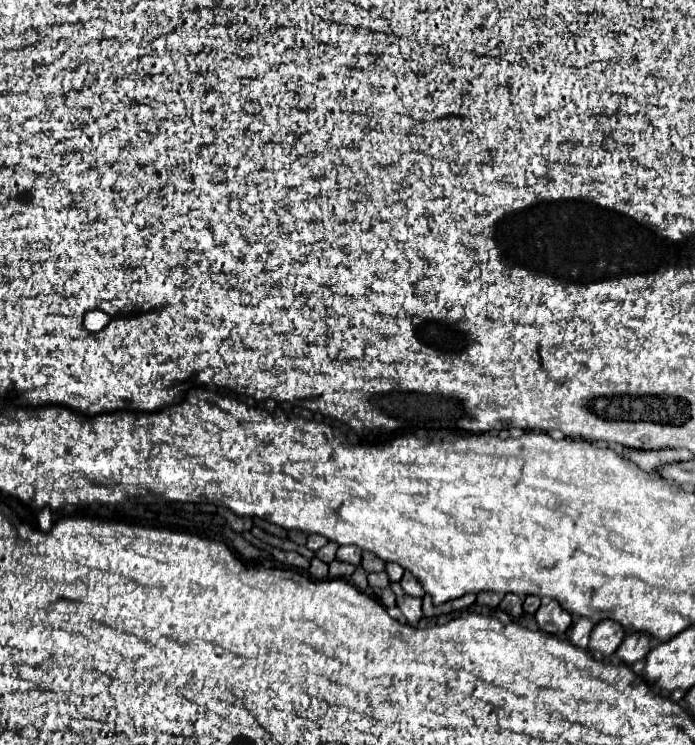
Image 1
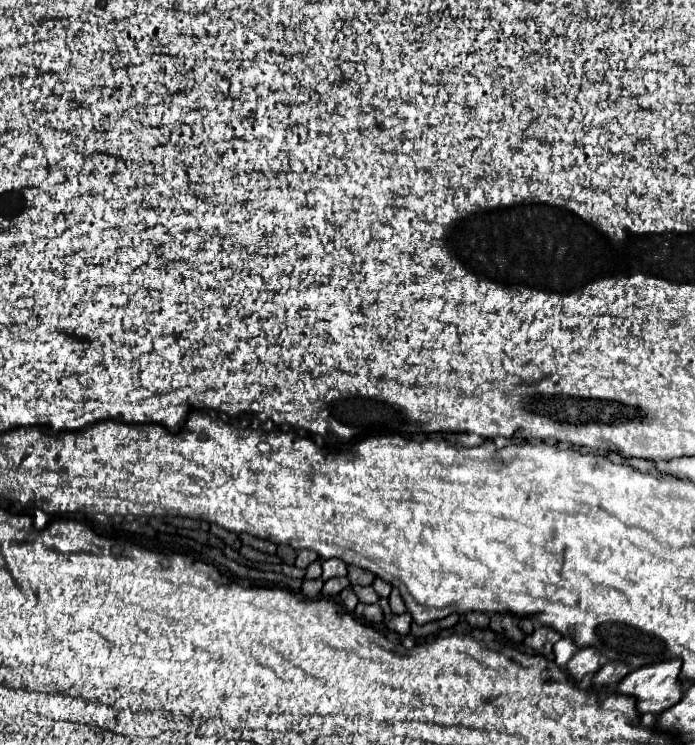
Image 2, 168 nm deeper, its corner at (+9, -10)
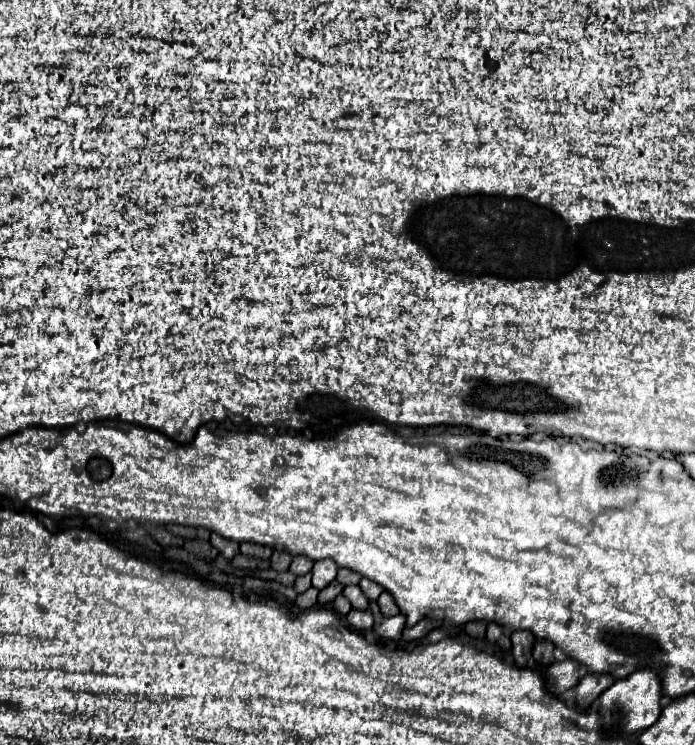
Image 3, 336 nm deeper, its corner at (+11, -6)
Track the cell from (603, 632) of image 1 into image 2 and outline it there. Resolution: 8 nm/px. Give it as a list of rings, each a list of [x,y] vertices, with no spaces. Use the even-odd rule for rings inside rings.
[[[582,648],[578,650],[572,660],[566,664],[566,672],[570,674],[570,678],[574,678],[576,682],[582,680],[582,676],[586,674],[594,674],[600,668],[600,654],[594,648]]]

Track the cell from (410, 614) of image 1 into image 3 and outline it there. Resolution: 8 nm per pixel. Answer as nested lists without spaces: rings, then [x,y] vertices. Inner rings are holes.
[[[398,614],[398,616],[392,616],[384,622],[384,636],[386,638],[398,638],[402,634],[402,628],[404,628],[404,616]]]

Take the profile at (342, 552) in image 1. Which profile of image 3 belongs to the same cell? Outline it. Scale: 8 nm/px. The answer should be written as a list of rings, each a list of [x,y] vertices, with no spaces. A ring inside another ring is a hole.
[[[328,558],[320,560],[320,562],[314,562],[314,568],[312,568],[312,586],[316,586],[316,588],[328,586],[336,578],[336,572],[338,572],[336,562],[332,562]]]

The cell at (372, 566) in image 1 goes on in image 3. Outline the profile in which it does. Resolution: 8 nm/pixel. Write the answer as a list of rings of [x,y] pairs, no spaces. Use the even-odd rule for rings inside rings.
[[[340,568],[338,570],[338,576],[336,576],[336,580],[340,582],[340,584],[358,584],[360,582],[360,574],[358,572],[354,572],[354,570],[348,570],[348,568]]]

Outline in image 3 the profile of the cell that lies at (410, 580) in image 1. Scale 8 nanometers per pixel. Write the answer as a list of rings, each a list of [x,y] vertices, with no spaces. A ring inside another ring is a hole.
[[[382,592],[382,594],[380,594],[378,604],[380,604],[380,610],[382,610],[382,614],[384,614],[386,618],[396,616],[396,614],[400,612],[400,610],[398,610],[398,606],[396,606],[396,602],[394,602],[394,598],[392,598],[388,592]]]

